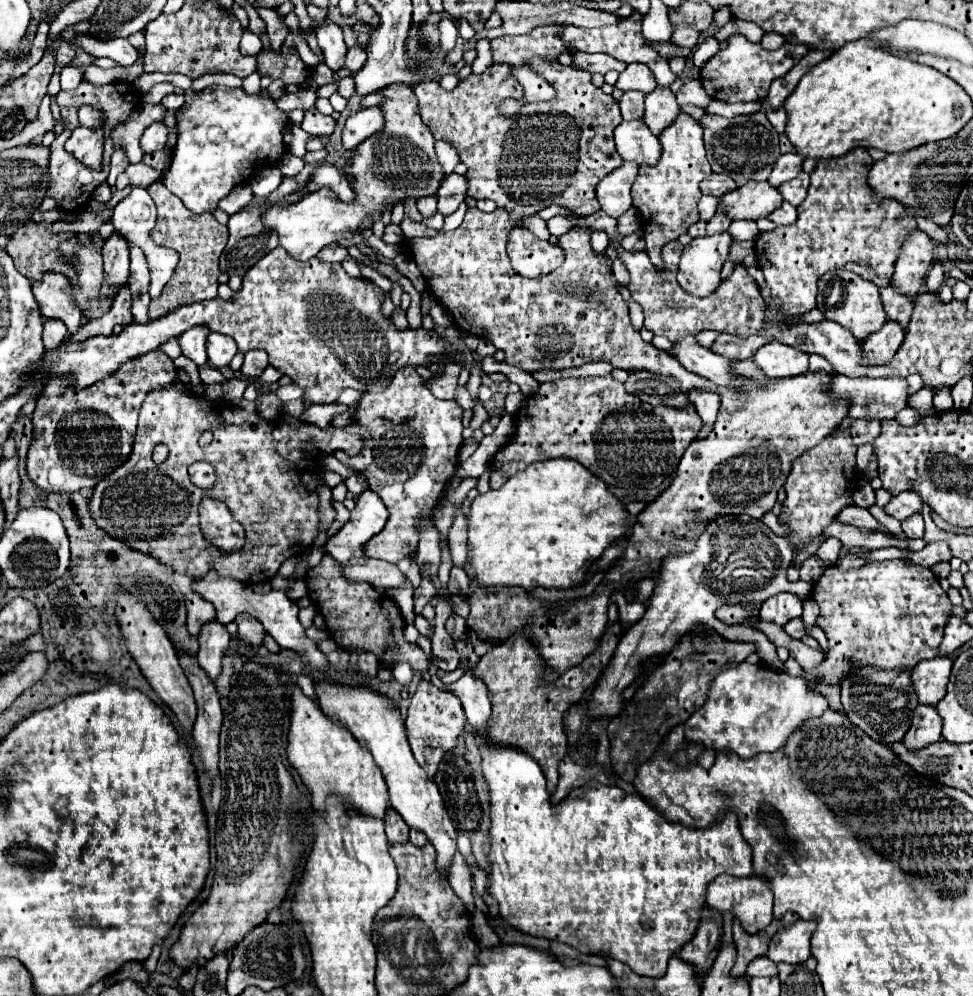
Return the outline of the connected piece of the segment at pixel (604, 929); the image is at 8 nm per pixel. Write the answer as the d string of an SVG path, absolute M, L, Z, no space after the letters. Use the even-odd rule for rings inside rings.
M482 747L482 769L486 783L490 787L492 797L492 827L490 827L490 863L492 863L492 887L490 895L500 903L500 915L518 931L544 937L550 941L560 941L570 947L574 947L582 955L604 955L614 957L622 963L626 963L634 973L644 977L662 977L668 965L668 959L680 951L688 939L696 933L696 923L700 923L700 907L706 905L706 889L708 885L722 873L734 875L734 877L750 877L754 871L750 867L750 855L752 849L742 839L736 815L732 811L726 811L726 819L708 827L708 829L688 829L680 823L668 823L654 807L648 805L646 799L640 795L624 793L620 787L608 787L602 783L592 783L590 789L574 789L562 803L552 805L550 793L546 791L546 779L542 775L542 769L538 763L528 757L522 751L516 751L512 747Z

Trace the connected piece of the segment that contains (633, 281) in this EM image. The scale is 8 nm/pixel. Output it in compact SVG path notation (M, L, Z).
M618 239L618 259L626 265L630 273L630 293L636 303L644 309L644 327L648 327L654 335L664 335L672 343L684 335L684 331L690 331L688 335L696 335L700 331L718 331L718 333L730 333L736 337L750 337L750 335L768 335L764 333L764 301L760 297L760 289L756 281L748 275L748 271L742 265L736 265L734 275L720 283L720 287L706 299L692 297L682 291L682 287L676 281L678 271L678 251L682 251L680 241L670 241L662 249L662 259L666 263L664 271L656 271L648 259L648 255L642 253L630 253L620 247Z

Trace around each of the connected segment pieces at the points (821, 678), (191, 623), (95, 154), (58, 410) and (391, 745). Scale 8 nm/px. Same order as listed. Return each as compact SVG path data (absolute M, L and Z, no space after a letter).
M902 559L870 563L858 571L848 571L848 573L838 573L838 567L832 565L814 583L812 597L820 607L818 627L828 637L828 651L824 653L824 663L816 669L816 675L804 675L804 671L800 675L808 683L810 691L816 691L816 683L840 685L840 679L854 667L874 665L888 671L890 669L906 671L914 669L916 663L924 659L934 659L944 637L944 627L952 613L952 603L946 591L938 585L936 575L928 567L906 565Z
M186 593L184 603L188 611L188 631L192 635L198 635L204 623L216 619L216 609L212 607L212 603L202 599L198 593Z
M80 107L80 127L66 143L66 151L90 169L100 169L104 153L104 115L94 107Z
M160 349L148 353L148 355L142 355L142 357L136 357L136 359L130 359L126 361L116 373L112 373L110 377L90 385L90 387L84 387L80 391L74 391L74 387L68 387L68 383L64 383L64 379L52 379L52 383L48 383L48 387L44 387L44 395L40 395L40 399L36 399L36 409L34 409L34 415L32 415L32 423L34 423L34 439L32 439L32 445L28 449L28 457L26 457L26 469L28 469L28 475L30 479L44 491L80 491L80 489L86 489L86 487L94 487L96 483L100 483L100 479L108 477L116 467L120 467L126 457L130 455L132 451L132 443L134 443L134 433L132 429L136 429L136 423L138 423L138 409L146 397L146 393L150 389L158 389L158 387L168 387L170 383L174 383L176 379L176 367L172 363L172 359L168 355L164 355Z
M316 679L314 689L322 711L330 717L340 719L340 723L356 737L356 741L372 753L376 765L382 769L382 775L386 779L392 809L402 815L408 827L426 833L428 841L436 847L438 867L446 871L452 861L452 855L456 853L456 829L444 809L444 801L436 783L428 779L426 771L416 763L410 751L398 703L370 687L344 687L328 679Z

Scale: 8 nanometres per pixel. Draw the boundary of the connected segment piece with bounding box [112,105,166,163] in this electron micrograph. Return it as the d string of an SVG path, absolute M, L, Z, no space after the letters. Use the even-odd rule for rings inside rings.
M140 105L138 111L132 113L132 117L124 125L114 129L114 147L124 149L130 157L130 163L140 163L144 157L144 151L140 149L140 137L150 123L162 121L164 113L166 109L162 105Z

